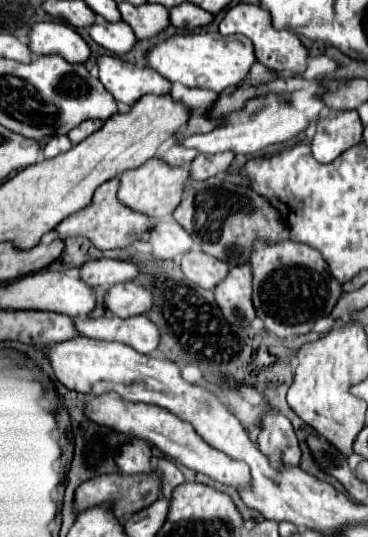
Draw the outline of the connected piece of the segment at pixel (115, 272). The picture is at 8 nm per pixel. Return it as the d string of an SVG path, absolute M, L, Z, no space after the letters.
M100 258L100 260L90 260L82 266L82 280L94 288L96 286L108 288L120 282L132 282L136 280L138 274L142 274L140 266L126 260Z

